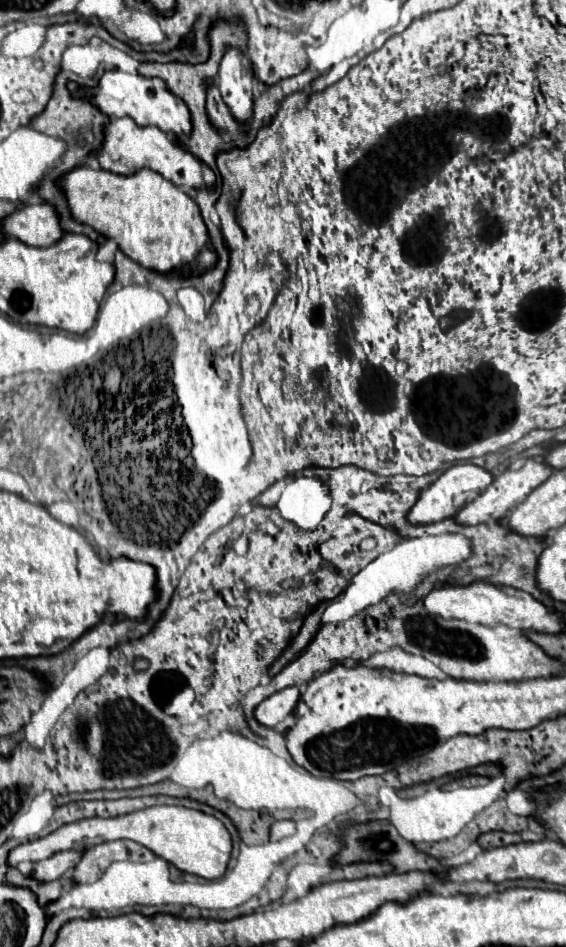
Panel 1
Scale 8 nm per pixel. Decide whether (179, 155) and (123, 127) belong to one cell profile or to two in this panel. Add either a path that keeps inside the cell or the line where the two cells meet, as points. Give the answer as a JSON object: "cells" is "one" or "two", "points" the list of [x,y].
{"cells":"one","points":[[160,141],[144,139]]}

